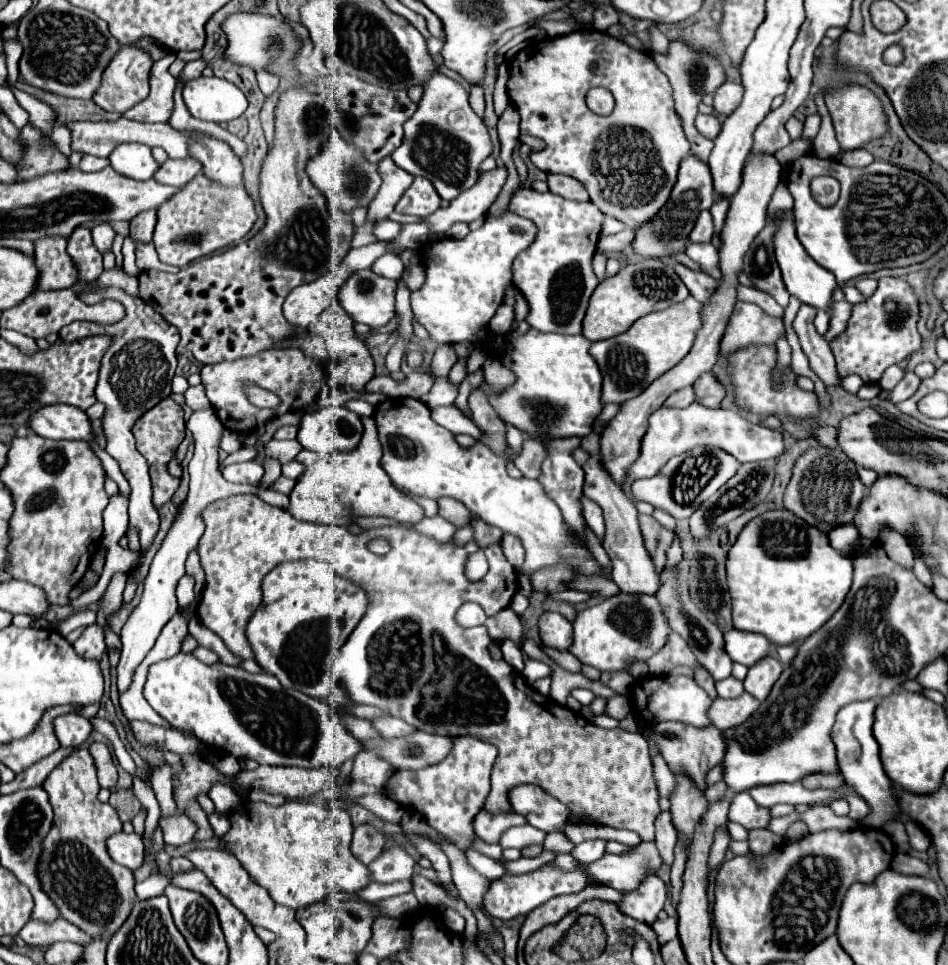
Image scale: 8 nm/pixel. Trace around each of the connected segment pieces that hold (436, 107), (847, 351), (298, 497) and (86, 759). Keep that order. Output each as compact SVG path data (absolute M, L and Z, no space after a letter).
M436 72L422 88L424 94L418 102L418 110L404 124L404 140L392 158L412 176L428 178L440 198L450 202L476 184L478 166L490 156L492 144L484 122L470 108L470 92L462 84Z
M880 278L876 292L866 300L866 304L854 306L850 324L830 342L840 378L858 374L864 384L876 384L888 366L900 364L910 354L920 350L922 338L916 328L918 318L920 308L912 286L900 278Z
M362 418L362 422L362 440L352 452L348 452L348 456L320 458L296 480L288 506L296 520L350 526L354 524L352 520L360 516L386 516L396 522L420 522L424 518L424 510L412 498L398 492L388 474L382 470L382 444L378 440L374 418Z
M86 748L74 750L50 772L43 787L50 796L50 804L54 808L54 824L48 838L44 840L44 852L38 864L42 888L58 906L58 910L62 912L62 918L66 918L68 922L72 922L74 926L78 926L92 938L110 940L116 934L116 930L124 924L124 920L128 918L128 912L132 910L136 902L136 894L134 894L136 878L132 870L116 864L106 850L106 840L122 830L122 822L110 804L102 804L96 798L100 786L96 780L96 766L92 762L90 752Z

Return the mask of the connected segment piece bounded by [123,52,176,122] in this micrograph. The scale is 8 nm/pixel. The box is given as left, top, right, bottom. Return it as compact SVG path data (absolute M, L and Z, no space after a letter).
M168 52L162 60L154 62L150 72L150 96L130 108L123 115L138 122L168 122L172 114L172 92L174 78L168 72L168 66L176 60L174 52Z

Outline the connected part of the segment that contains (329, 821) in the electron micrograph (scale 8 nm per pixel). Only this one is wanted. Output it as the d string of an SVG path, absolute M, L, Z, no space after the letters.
M288 800L282 806L270 806L264 802L248 802L248 810L230 812L232 828L226 836L222 836L226 848L244 864L250 876L268 890L272 900L292 910L304 908L306 904L314 904L324 900L330 892L358 892L370 884L370 872L366 864L360 864L356 856L352 856L352 822L350 814L342 808L332 810L326 806L318 806L310 800Z

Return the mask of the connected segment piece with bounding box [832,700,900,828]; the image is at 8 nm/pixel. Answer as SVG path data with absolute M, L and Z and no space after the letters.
M866 700L866 702L852 702L848 706L844 706L838 716L836 716L836 724L832 728L832 740L836 744L836 754L838 754L838 766L840 772L844 776L844 780L848 782L848 786L852 786L870 806L870 816L862 822L862 826L870 826L870 828L880 828L884 822L892 820L894 816L900 814L900 808L896 804L896 796L892 790L892 782L886 776L880 756L878 756L878 742L872 736L872 722L874 722L874 708L876 702L874 700Z

